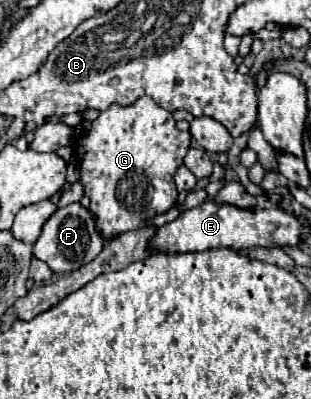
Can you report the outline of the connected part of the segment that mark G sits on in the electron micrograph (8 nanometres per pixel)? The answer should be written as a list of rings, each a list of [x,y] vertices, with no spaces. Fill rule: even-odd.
[[[142,96],[132,106],[112,104],[108,110],[100,112],[100,116],[92,122],[92,130],[78,138],[76,152],[82,172],[80,182],[84,186],[84,194],[90,198],[88,208],[96,216],[96,226],[104,240],[112,240],[130,230],[140,230],[148,218],[164,214],[176,204],[178,192],[174,186],[174,172],[182,164],[188,148],[190,132],[178,130],[172,114],[152,102],[150,96]]]

